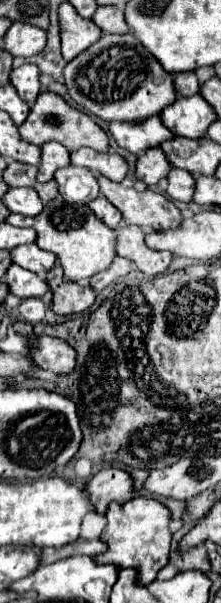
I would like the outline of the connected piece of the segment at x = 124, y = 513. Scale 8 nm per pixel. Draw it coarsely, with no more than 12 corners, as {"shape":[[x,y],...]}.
{"shape":[[113,502],[97,564],[135,568],[147,586],[169,560],[169,510]]}

